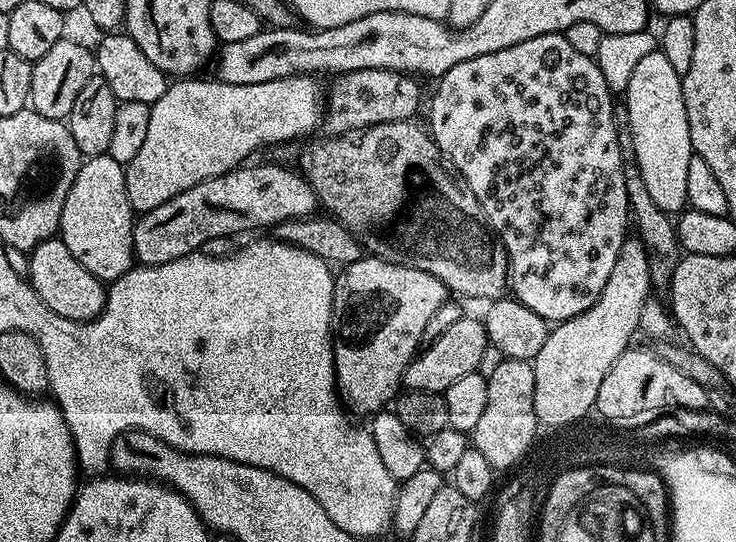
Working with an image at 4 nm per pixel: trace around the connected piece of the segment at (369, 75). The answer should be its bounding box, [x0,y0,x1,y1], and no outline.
[326,68,420,136]

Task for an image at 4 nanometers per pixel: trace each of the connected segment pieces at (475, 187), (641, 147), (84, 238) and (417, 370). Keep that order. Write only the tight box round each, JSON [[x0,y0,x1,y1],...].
[[427,32,630,322],[622,50,694,213],[58,155,134,282],[403,314,490,393]]

